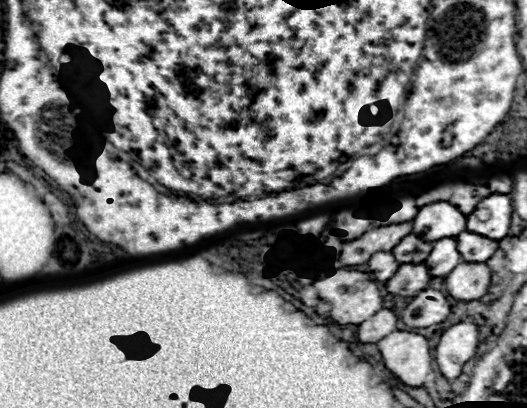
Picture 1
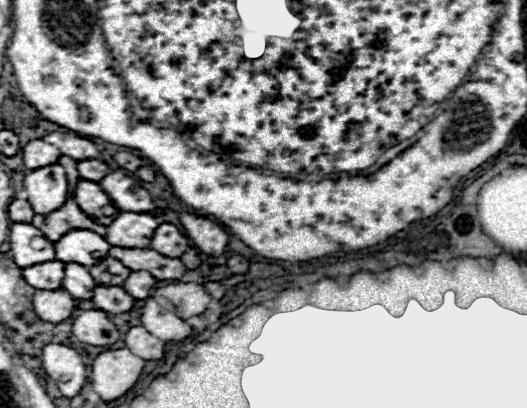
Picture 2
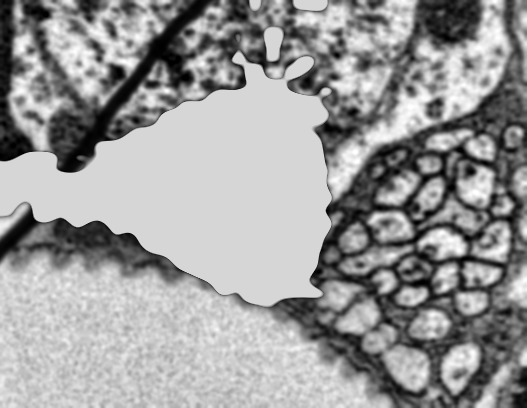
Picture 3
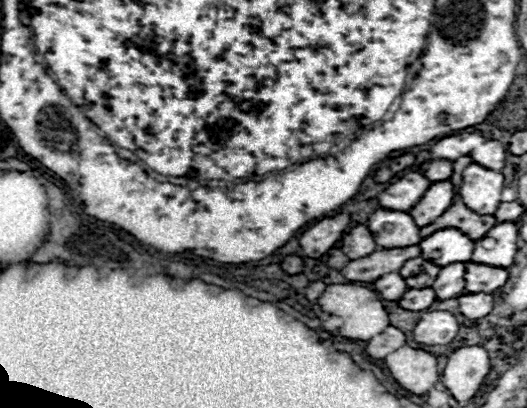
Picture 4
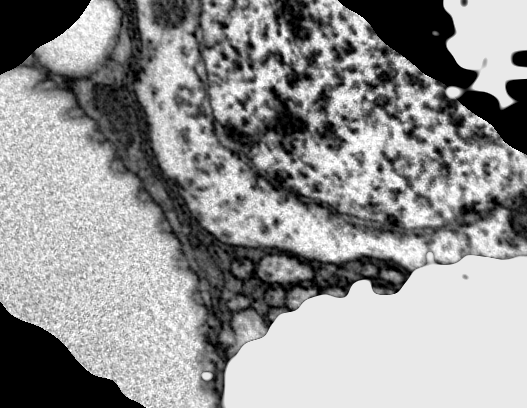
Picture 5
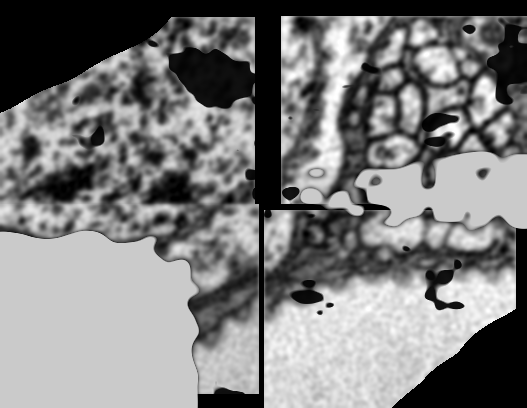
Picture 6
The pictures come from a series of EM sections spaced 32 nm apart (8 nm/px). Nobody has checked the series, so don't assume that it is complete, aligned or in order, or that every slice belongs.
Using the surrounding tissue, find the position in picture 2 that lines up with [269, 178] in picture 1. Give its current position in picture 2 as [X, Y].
[262, 149]

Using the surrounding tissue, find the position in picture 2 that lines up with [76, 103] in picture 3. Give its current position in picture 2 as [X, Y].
[463, 91]

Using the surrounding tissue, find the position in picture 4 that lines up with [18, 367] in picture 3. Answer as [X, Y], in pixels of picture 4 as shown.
[30, 378]

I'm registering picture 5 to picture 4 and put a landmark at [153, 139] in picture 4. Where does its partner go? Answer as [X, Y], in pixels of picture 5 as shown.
[233, 79]

